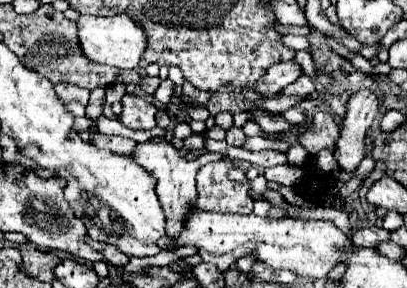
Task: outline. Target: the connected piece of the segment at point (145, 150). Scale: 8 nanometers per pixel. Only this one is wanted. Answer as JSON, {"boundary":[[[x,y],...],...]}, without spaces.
{"boundary":[[[151,137],[149,141],[143,141],[143,143],[137,143],[135,147],[135,155],[133,159],[143,165],[143,169],[147,169],[155,179],[157,179],[157,197],[165,209],[165,215],[167,215],[167,237],[163,241],[159,241],[159,247],[161,249],[169,249],[169,239],[177,237],[181,233],[181,227],[183,227],[183,219],[187,217],[187,211],[191,209],[191,205],[195,205],[195,199],[197,199],[197,191],[195,191],[195,175],[197,171],[203,167],[203,163],[216,162],[222,159],[222,155],[217,152],[205,152],[197,161],[187,161],[181,157],[179,149],[173,147],[165,137]]]}

